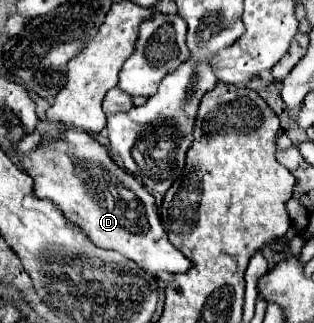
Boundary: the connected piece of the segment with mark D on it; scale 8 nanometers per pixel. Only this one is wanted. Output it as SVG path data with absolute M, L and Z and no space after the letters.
M69 130L61 138L35 148L29 158L23 158L19 150L17 156L35 180L35 194L55 202L71 224L87 232L95 246L121 252L149 274L183 274L193 268L193 262L167 240L153 196L133 176L119 168L109 158L107 148L89 134Z

